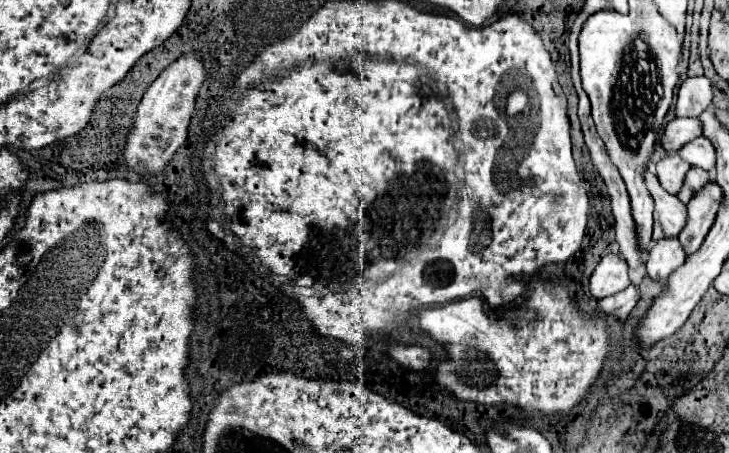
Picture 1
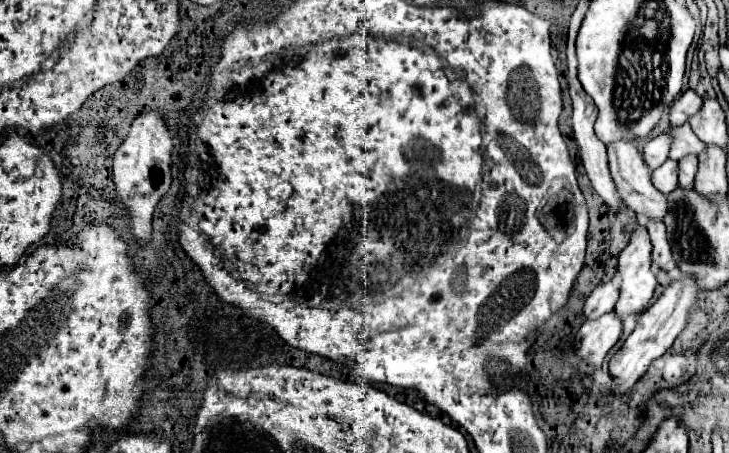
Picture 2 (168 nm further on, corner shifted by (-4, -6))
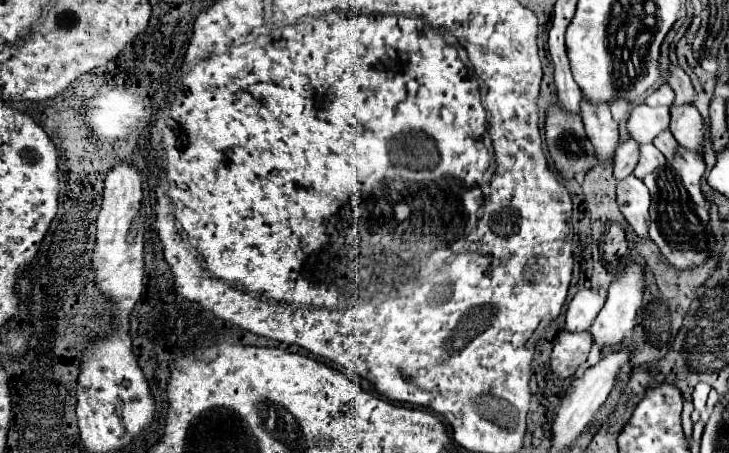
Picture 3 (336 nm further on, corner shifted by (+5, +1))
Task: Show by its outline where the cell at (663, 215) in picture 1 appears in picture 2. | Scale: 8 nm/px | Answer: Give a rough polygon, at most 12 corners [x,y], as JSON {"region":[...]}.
{"region":[[629,141],[607,145],[609,171],[629,209],[663,219],[667,199]]}

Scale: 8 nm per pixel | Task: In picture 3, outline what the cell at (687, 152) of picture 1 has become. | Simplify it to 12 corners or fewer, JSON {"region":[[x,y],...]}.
{"region":[[668,106],[632,110],[628,132],[640,144],[670,128]]}

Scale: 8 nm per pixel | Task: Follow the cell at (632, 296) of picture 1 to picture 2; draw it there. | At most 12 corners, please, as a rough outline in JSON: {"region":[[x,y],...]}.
{"region":[[613,311],[579,329],[575,355],[599,369],[619,341]]}

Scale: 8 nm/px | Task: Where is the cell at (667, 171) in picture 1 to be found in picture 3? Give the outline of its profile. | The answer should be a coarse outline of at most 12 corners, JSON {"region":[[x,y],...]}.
{"region":[[654,144],[640,146],[634,176],[642,180],[666,164]]}

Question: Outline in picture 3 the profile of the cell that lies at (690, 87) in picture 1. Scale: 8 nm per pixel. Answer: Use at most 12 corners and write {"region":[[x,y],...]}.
{"region":[[660,86],[646,98],[648,106],[672,106],[674,90]]}

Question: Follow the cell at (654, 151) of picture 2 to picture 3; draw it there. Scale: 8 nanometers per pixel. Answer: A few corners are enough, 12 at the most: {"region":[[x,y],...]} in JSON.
{"region":[[626,140],[616,150],[614,178],[630,176],[640,158],[640,144]]}

